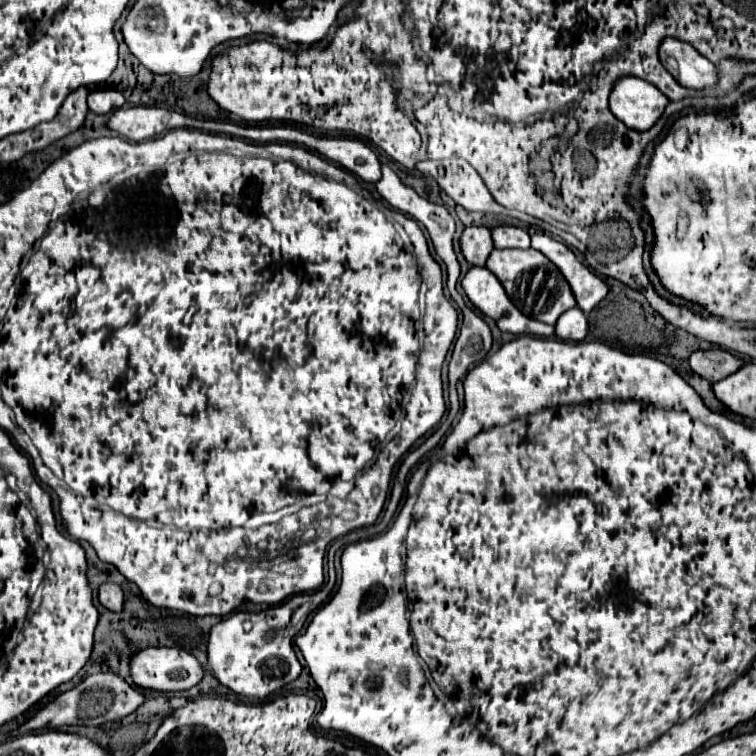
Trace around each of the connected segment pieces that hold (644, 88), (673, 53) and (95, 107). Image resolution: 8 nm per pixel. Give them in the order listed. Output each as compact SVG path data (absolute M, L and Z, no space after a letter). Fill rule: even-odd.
M638 77L618 81L610 93L610 111L634 131L652 129L668 103L662 91Z
M666 39L660 47L660 61L674 79L686 89L704 89L716 85L716 67L692 45L678 39ZM674 61L674 65L666 65Z
M94 89L88 95L88 109L98 115L106 115L110 111L116 111L124 103L126 103L124 95L114 89Z

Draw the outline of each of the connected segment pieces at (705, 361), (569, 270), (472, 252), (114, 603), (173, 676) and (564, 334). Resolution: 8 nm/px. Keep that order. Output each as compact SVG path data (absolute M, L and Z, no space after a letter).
M714 347L708 351L696 351L690 355L690 367L694 373L706 377L710 383L716 383L718 379L724 379L738 371L744 365L742 359L732 355L726 349Z
M532 235L532 247L544 253L562 271L574 291L578 307L584 313L590 313L608 295L606 283L584 263L580 263L562 241L556 241L548 235Z
M466 227L462 237L460 237L460 247L462 255L470 265L482 267L494 249L492 233L488 227Z
M104 583L100 587L98 599L106 609L110 609L114 613L120 613L124 609L124 595L122 595L122 589L116 583Z
M148 647L138 651L130 661L130 673L132 673L132 681L138 687L158 689L158 691L190 689L198 685L204 677L204 669L198 663L198 659L180 647Z
M574 307L570 311L566 311L558 323L556 323L556 335L560 339L568 339L568 341L584 341L586 335L590 333L590 325L586 315Z

